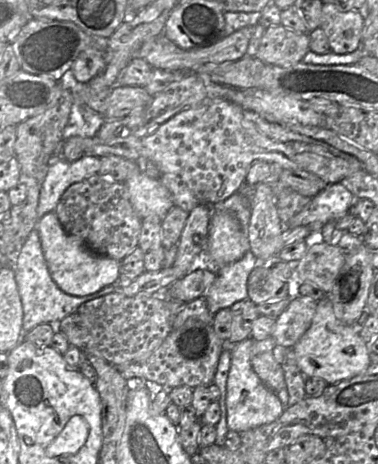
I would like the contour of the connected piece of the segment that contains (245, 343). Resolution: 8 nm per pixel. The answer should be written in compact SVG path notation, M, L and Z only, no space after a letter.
M251 337L234 343L230 352L231 365L227 379L226 410L227 426L230 430L242 432L275 421L284 411L276 393L265 387L251 366Z

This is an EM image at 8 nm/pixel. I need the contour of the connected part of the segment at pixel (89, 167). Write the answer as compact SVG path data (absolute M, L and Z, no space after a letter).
M84 154L73 162L59 158L51 164L40 184L37 207L38 220L55 210L60 198L69 186L97 174L100 167L100 158L92 154Z

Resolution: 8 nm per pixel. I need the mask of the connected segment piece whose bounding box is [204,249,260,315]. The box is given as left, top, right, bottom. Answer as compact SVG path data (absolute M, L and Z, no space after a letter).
M249 249L240 260L217 270L214 283L204 295L208 309L213 315L223 308L230 308L234 303L248 298L248 277L259 263Z

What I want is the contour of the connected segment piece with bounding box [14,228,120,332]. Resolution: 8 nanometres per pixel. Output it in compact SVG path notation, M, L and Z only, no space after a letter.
M37 228L30 232L21 249L15 265L14 275L23 306L22 328L24 332L28 332L37 325L44 323L52 323L57 326L65 317L74 313L83 303L116 292L116 289L120 288L119 283L116 282L86 296L72 296L63 292L51 277Z

